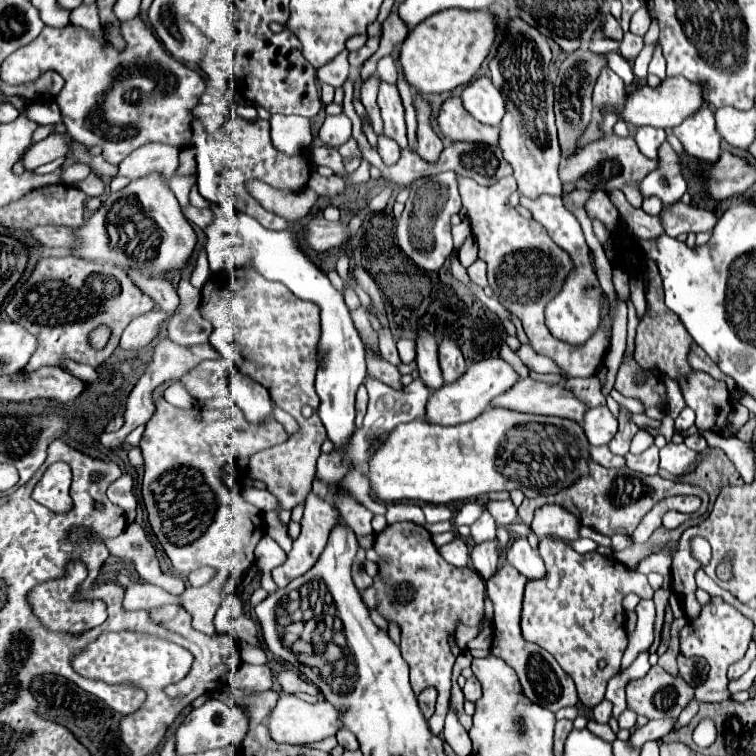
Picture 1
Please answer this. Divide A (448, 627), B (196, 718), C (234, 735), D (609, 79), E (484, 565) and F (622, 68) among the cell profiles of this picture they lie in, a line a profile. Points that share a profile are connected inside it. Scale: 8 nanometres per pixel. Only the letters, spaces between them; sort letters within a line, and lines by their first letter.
A
B C
D
E
F

